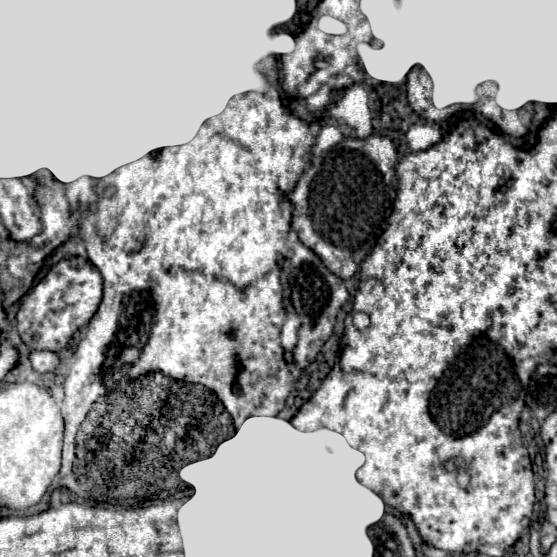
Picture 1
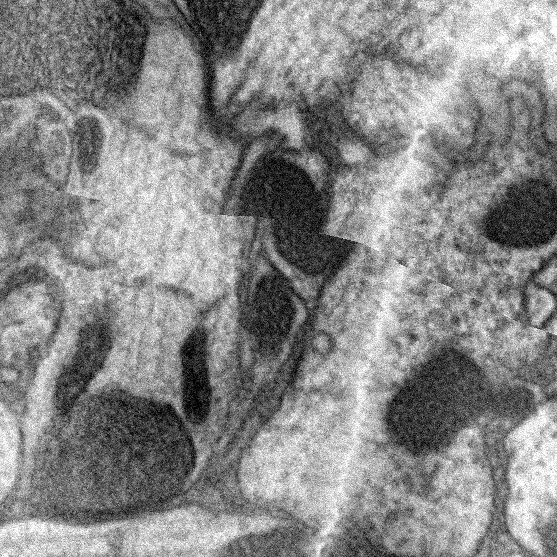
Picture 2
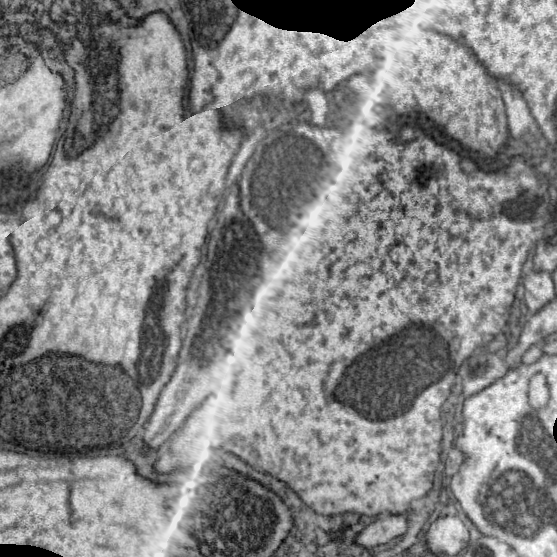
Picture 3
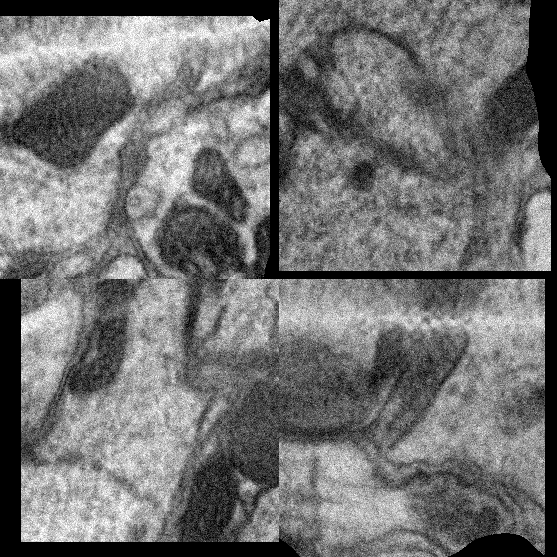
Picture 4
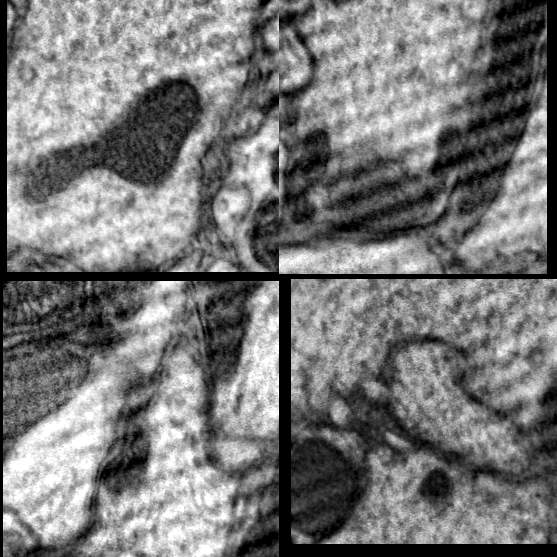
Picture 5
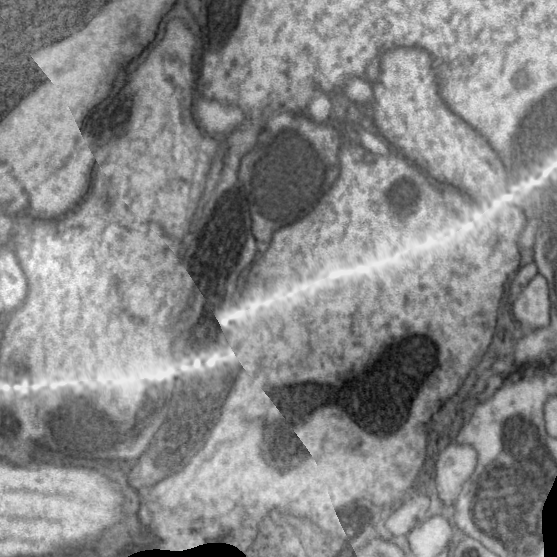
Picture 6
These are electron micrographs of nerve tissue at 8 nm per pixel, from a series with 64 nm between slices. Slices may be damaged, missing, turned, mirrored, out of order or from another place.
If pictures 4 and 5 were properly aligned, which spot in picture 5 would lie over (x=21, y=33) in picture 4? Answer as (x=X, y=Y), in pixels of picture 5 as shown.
(x=107, y=47)

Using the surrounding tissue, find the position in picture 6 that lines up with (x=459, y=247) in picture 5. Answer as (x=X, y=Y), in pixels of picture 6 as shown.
(x=158, y=485)

